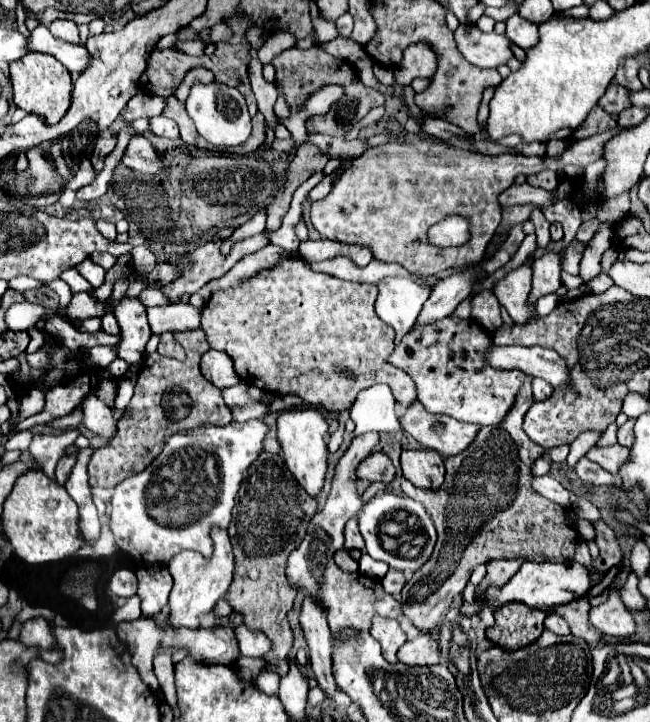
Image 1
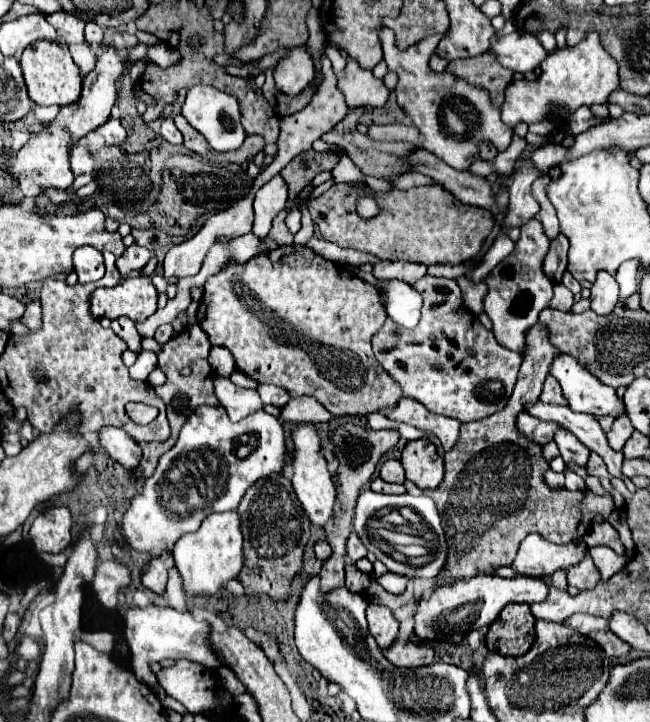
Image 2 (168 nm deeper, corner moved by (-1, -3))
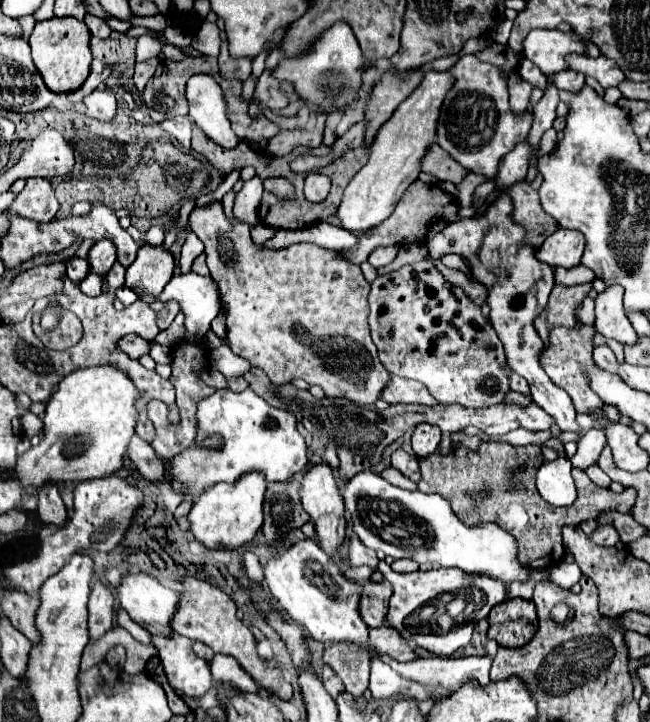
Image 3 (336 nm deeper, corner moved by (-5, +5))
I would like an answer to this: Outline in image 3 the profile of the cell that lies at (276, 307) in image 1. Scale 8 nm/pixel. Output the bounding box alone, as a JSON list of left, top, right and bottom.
[190,204,390,406]

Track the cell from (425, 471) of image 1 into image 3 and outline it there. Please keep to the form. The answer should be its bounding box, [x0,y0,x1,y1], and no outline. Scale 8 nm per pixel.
[412,424,440,458]

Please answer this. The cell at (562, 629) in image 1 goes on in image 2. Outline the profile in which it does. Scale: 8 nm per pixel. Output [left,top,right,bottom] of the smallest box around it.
[564,614,608,634]

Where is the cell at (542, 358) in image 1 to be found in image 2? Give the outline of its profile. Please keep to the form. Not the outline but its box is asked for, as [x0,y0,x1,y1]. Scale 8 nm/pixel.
[550,354,626,418]

